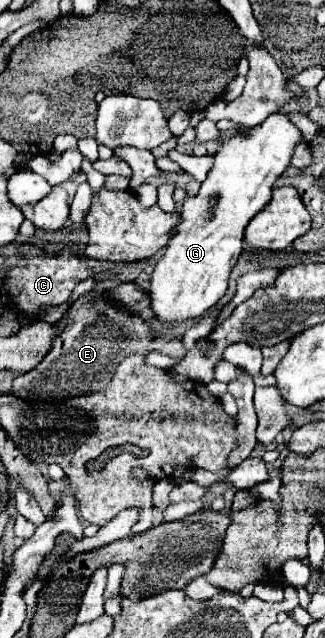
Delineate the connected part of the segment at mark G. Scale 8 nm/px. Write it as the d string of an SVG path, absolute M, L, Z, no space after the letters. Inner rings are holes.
M274 113L264 123L252 127L250 137L244 139L242 135L228 135L222 143L218 143L218 151L214 155L214 165L208 173L208 179L202 183L200 193L194 199L182 203L182 219L166 245L166 253L158 259L154 273L150 275L150 309L162 327L178 327L182 321L198 319L224 297L230 271L236 265L240 253L244 251L244 229L250 219L270 203L272 185L290 165L290 157L300 139L302 135L290 123L290 119L284 113Z

